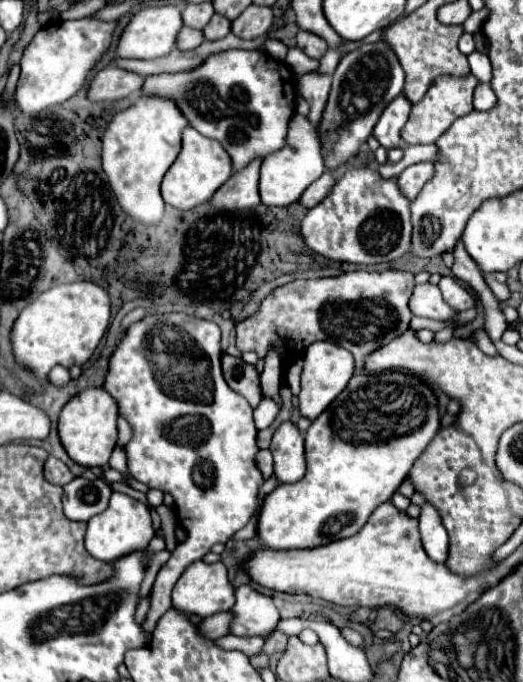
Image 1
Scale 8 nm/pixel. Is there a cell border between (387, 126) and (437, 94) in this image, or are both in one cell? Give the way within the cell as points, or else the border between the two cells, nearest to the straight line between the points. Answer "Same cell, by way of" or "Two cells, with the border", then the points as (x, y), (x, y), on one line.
Two cells, with the border (406, 145), (405, 142), (403, 142), (403, 139), (401, 138), (401, 130), (404, 128), (404, 125), (408, 122), (410, 113), (412, 112), (413, 104)

